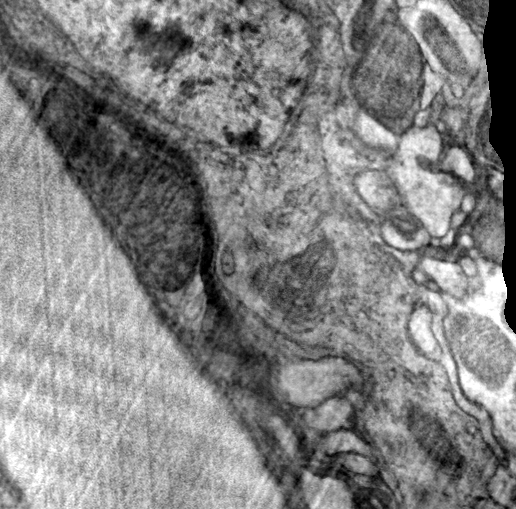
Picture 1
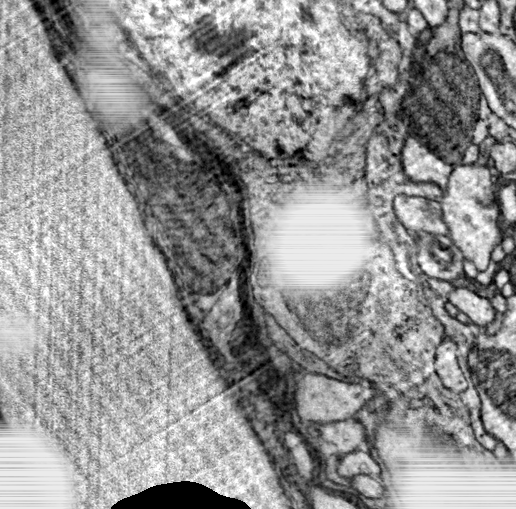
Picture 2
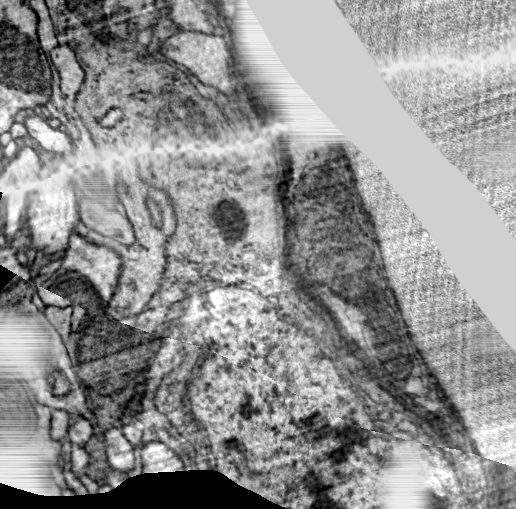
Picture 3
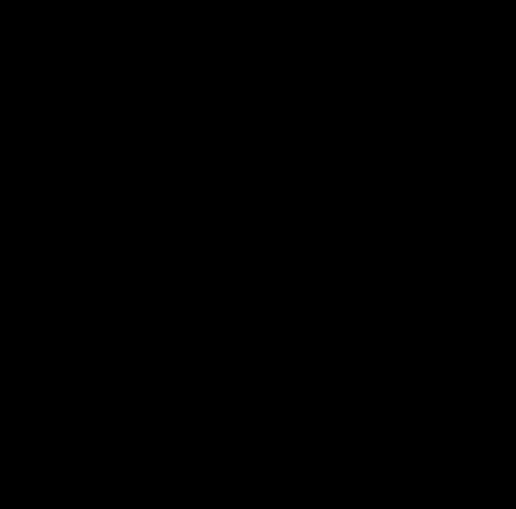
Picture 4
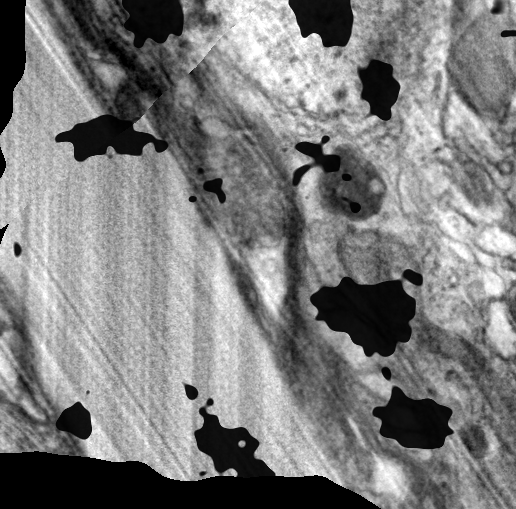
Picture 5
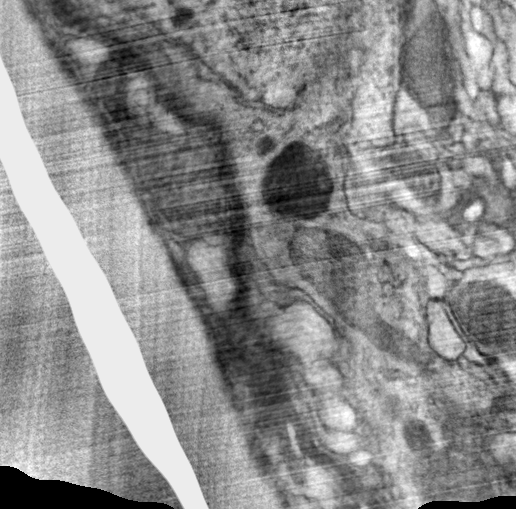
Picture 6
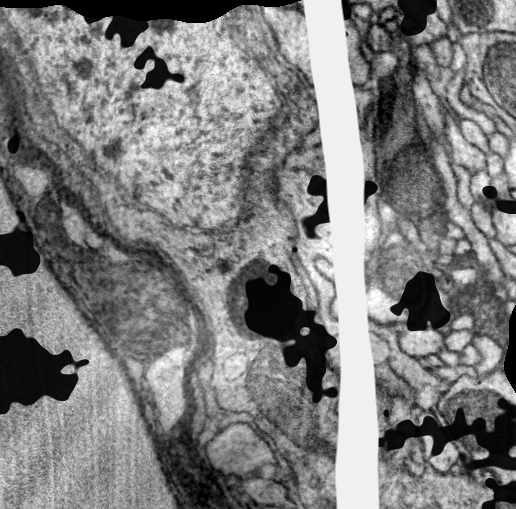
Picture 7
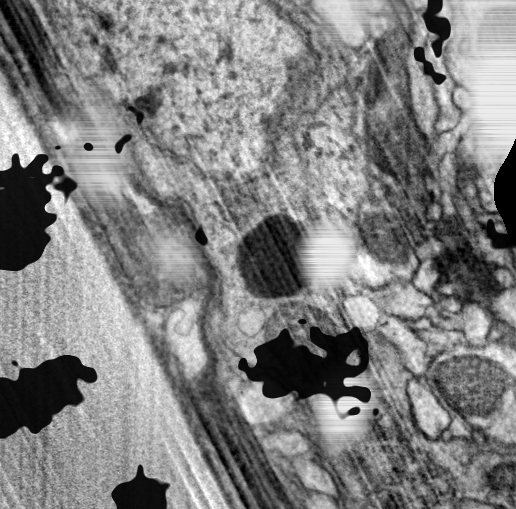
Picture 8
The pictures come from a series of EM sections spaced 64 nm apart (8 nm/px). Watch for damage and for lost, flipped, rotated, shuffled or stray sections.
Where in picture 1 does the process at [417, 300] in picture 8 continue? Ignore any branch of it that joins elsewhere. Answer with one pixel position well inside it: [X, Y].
[452, 282]

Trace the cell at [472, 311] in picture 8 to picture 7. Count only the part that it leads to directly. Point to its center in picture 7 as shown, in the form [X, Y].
[493, 354]

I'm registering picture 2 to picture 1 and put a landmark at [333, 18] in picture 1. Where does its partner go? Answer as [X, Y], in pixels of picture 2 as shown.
[396, 42]

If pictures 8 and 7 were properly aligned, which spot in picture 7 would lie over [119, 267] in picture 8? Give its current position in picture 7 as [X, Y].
[90, 316]

